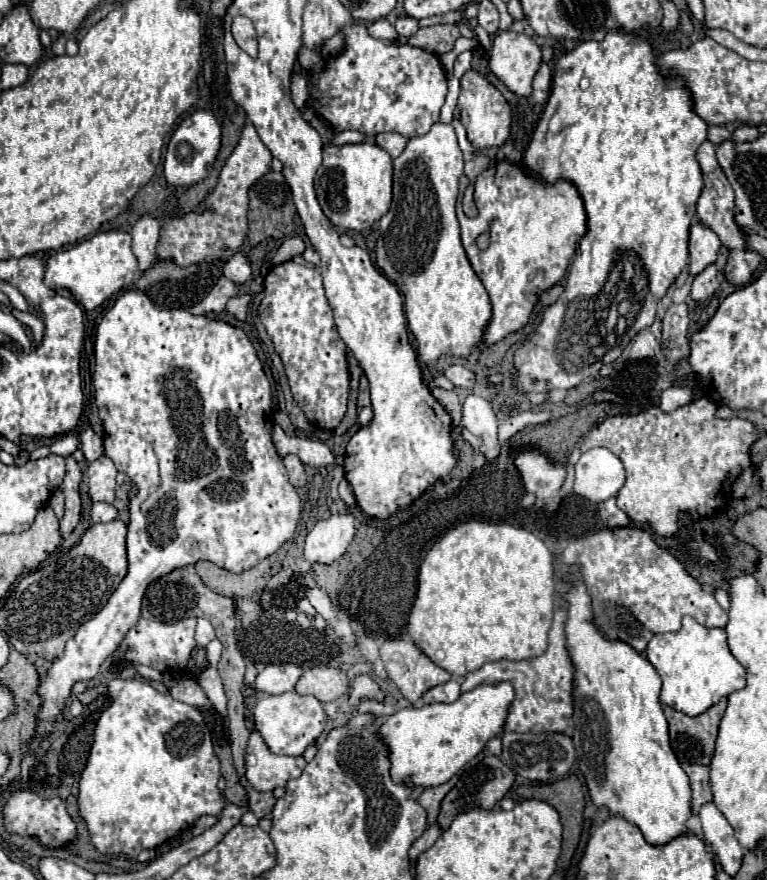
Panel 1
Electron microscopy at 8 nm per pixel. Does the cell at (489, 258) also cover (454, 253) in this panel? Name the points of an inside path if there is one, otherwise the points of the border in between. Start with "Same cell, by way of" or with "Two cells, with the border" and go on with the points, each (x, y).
Two cells, with the border (457, 199), (455, 212), (460, 222), (461, 240), (466, 250), (466, 255), (472, 264), (472, 269), (474, 269), (488, 292), (492, 313)

